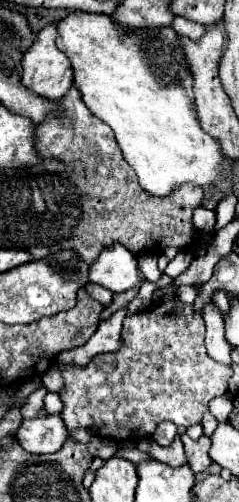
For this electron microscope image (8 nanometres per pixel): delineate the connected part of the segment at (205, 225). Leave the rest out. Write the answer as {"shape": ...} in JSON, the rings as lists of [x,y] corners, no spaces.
{"shape":[[[198,207],[193,212],[193,224],[198,231],[212,232],[216,224],[216,215],[212,210]]]}

